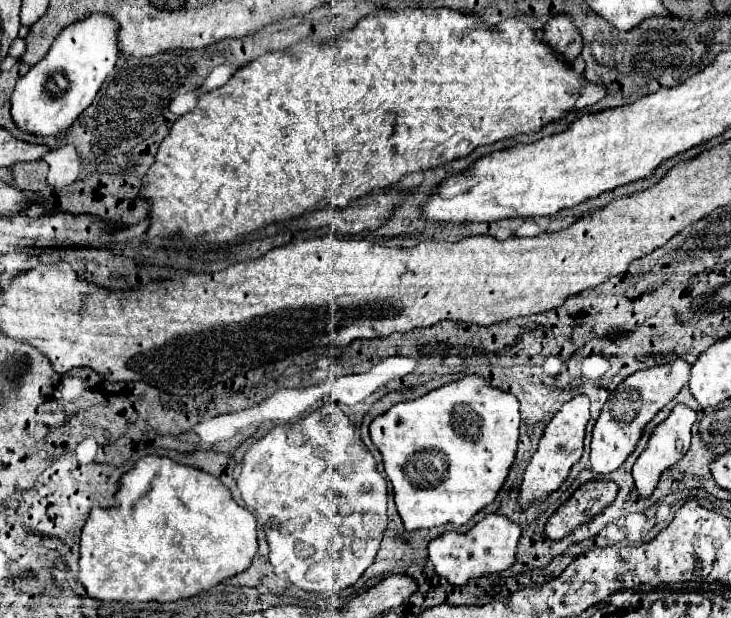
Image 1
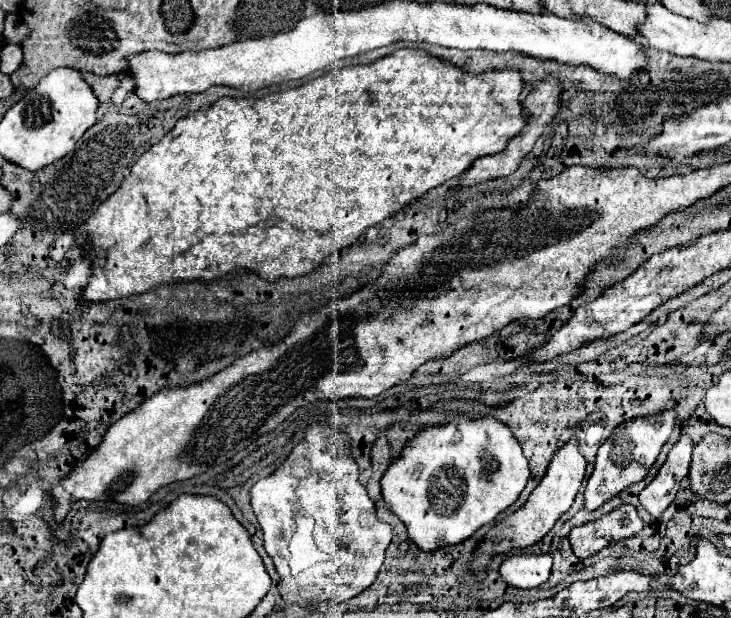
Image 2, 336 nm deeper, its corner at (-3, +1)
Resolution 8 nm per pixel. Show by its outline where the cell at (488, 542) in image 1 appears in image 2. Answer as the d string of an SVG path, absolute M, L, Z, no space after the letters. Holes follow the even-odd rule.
M538 554L538 556L510 556L500 566L500 576L514 588L530 590L538 588L550 578L552 568L552 554Z

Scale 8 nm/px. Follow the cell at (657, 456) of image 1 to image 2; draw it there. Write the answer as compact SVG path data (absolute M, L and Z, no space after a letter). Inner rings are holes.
M680 436L680 440L670 450L664 466L656 474L656 478L640 492L640 504L642 508L658 518L674 500L682 478L688 476L690 468L690 456L692 456L692 440L690 436Z

